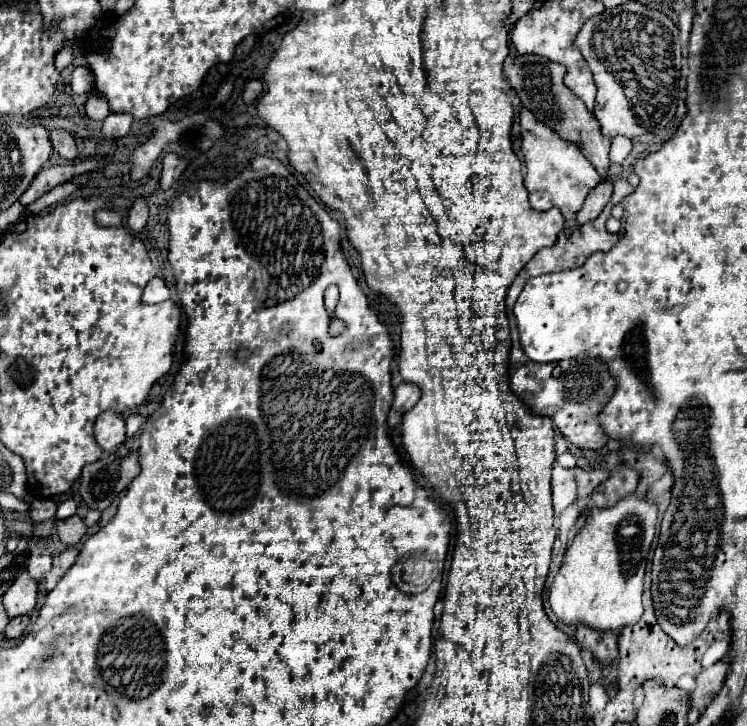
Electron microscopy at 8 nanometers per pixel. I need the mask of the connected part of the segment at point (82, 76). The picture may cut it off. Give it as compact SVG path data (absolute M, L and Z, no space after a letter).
M76 67L72 73L72 91L82 95L82 93L90 93L94 89L94 75L88 67Z

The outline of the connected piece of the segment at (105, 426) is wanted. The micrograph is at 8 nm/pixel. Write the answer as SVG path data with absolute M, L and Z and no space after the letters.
M104 411L94 425L94 437L98 445L106 451L122 445L126 441L126 423L124 413L116 411Z

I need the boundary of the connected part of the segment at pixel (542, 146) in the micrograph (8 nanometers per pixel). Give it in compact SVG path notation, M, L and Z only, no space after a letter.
M526 109L520 111L520 125L522 125L522 155L526 163L526 189L530 195L530 205L534 209L546 211L552 207L558 207L564 215L564 219L574 219L576 213L582 209L582 203L586 195L602 181L594 165L588 163L588 159L582 155L582 151L576 145L570 145L554 131L550 131L544 123L536 121L534 115L530 115Z

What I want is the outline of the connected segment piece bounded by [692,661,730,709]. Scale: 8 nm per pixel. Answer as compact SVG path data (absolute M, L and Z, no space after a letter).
M718 661L712 667L700 671L700 675L696 677L696 689L692 693L692 707L704 709L716 697L716 693L724 685L728 669L730 669L728 661Z

